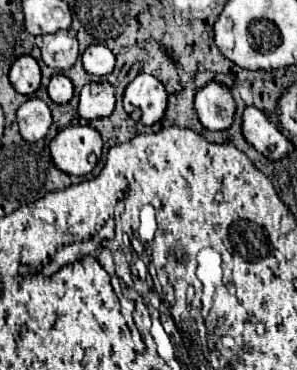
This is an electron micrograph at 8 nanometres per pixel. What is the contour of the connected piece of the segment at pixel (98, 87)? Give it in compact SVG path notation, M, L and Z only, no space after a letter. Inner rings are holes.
M107 81L89 83L79 93L79 117L91 121L109 117L115 109L115 89Z

